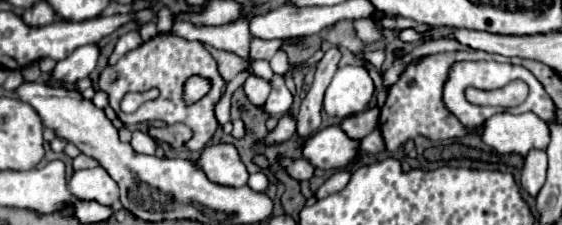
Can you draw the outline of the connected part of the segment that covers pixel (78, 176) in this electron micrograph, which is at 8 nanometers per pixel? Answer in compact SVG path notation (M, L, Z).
M101 166L91 170L77 170L71 176L69 190L77 200L95 200L111 208L119 206L119 186Z

